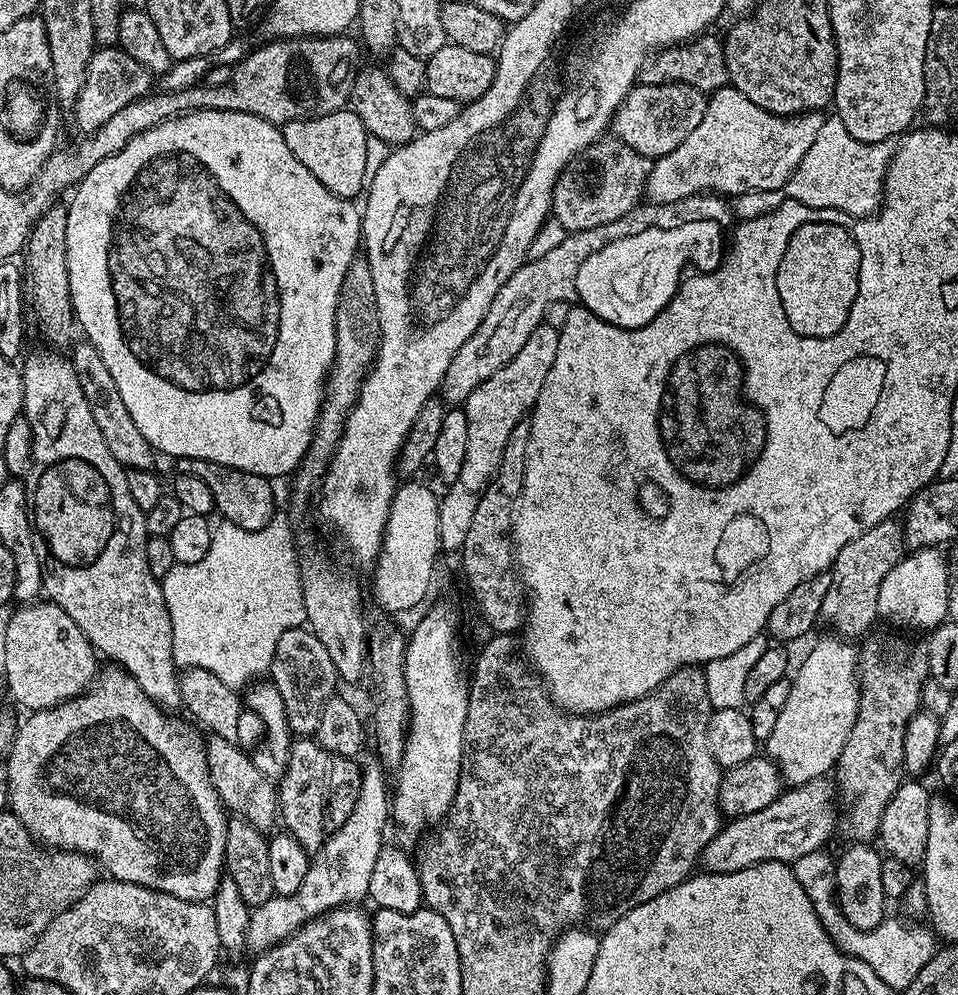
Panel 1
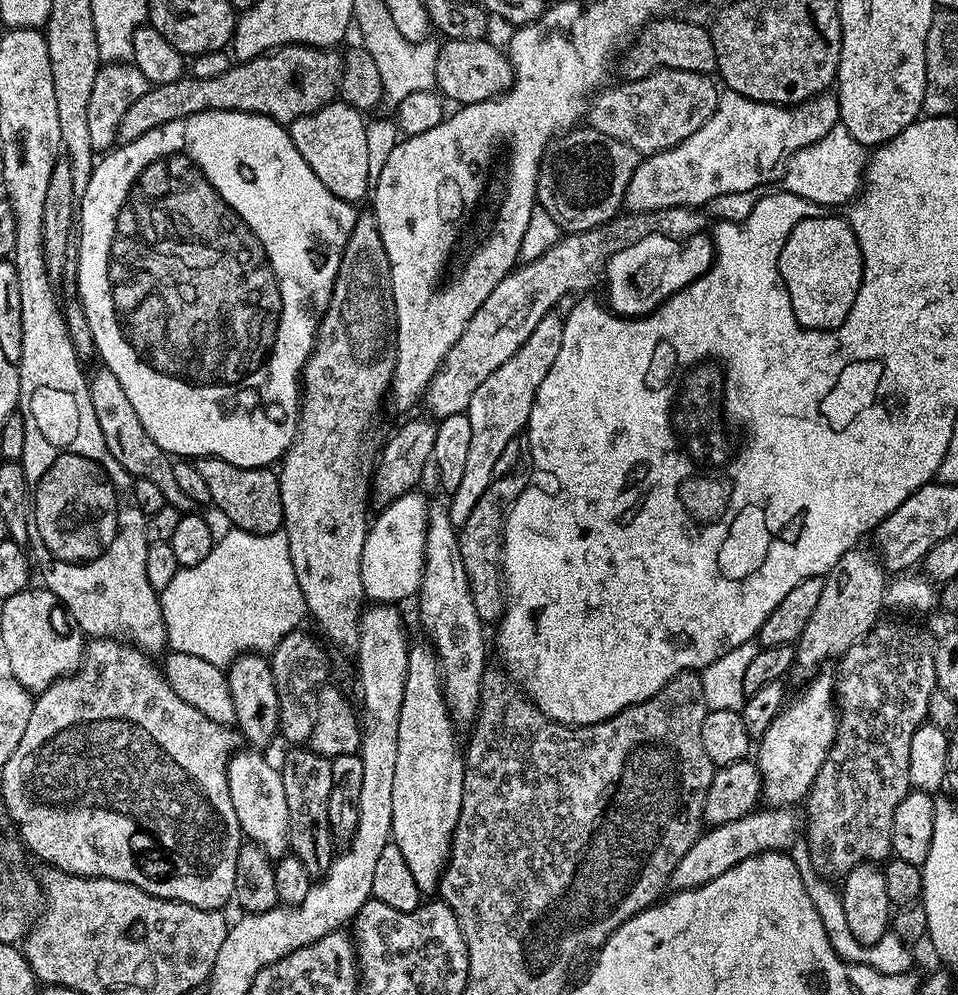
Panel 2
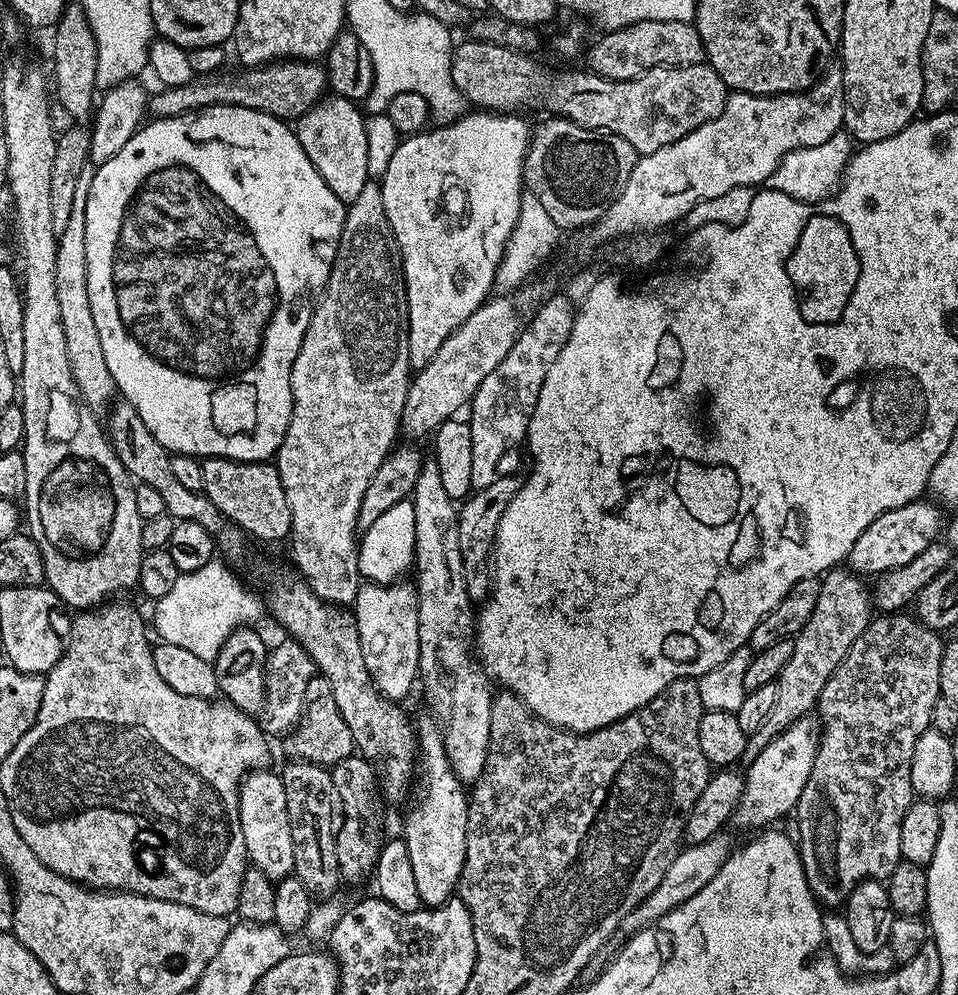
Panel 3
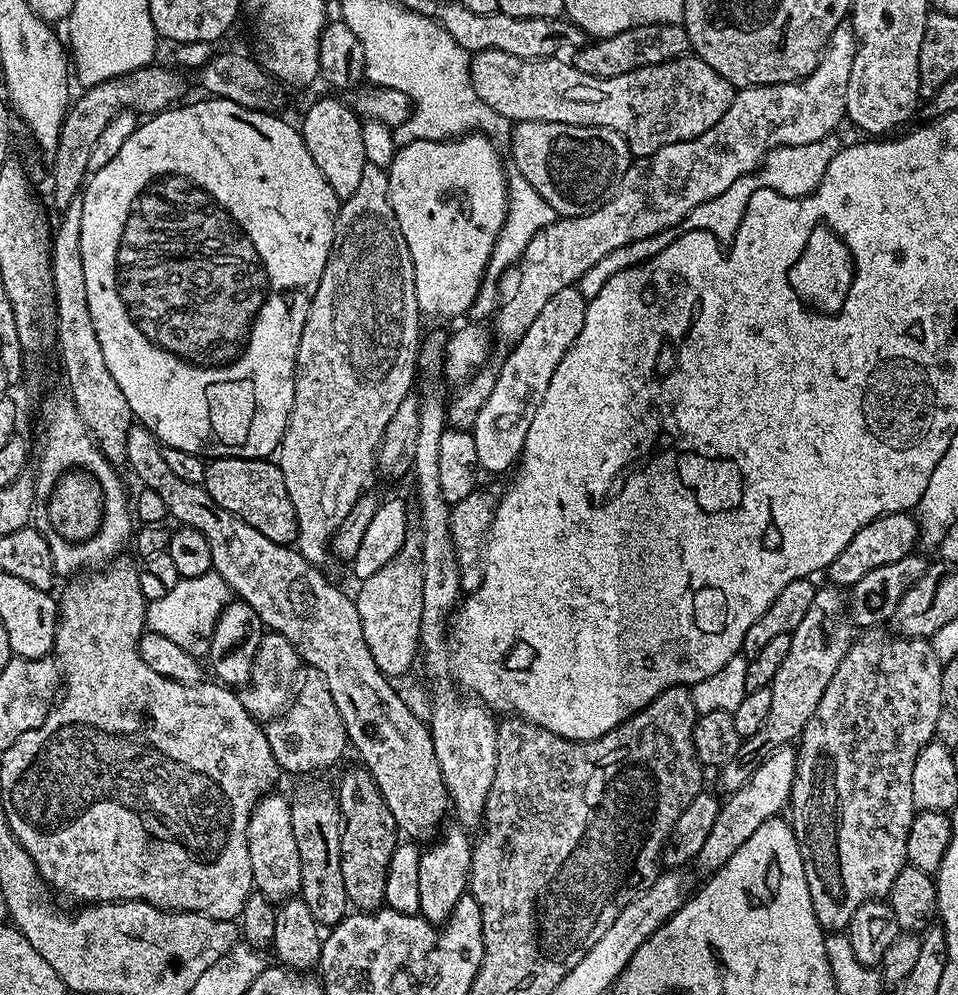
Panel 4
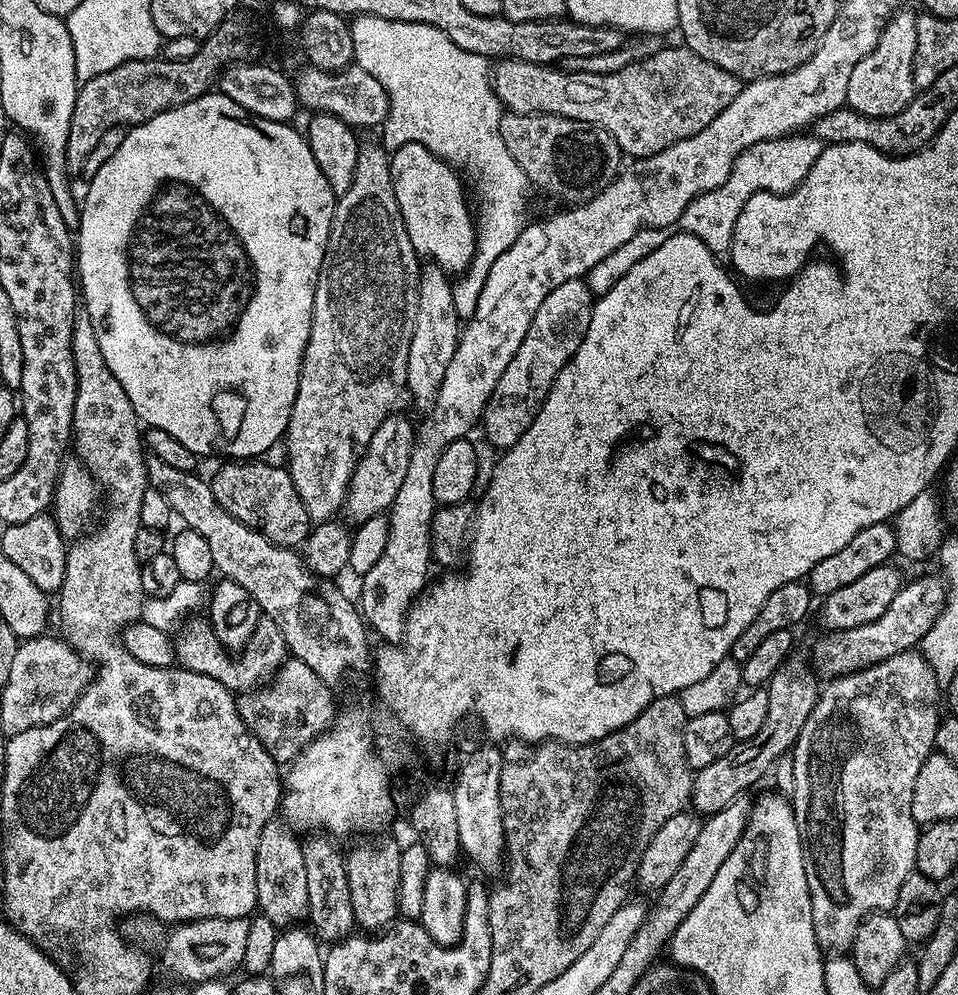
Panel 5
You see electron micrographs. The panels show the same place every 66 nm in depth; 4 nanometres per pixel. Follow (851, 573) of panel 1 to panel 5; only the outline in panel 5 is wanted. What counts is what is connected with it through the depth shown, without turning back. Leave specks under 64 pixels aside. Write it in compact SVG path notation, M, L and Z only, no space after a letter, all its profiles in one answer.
M785 662L766 685L770 698L766 713L766 723L760 727L754 738L733 743L732 748L718 762L710 762L710 766L699 769L692 777L691 807L701 817L713 816L718 810L730 806L739 796L745 795L772 767L791 753L796 745L798 734L802 734L802 726L806 726L806 718L810 718L810 710L814 710L821 689L816 688L818 677L811 667L803 668L800 664Z

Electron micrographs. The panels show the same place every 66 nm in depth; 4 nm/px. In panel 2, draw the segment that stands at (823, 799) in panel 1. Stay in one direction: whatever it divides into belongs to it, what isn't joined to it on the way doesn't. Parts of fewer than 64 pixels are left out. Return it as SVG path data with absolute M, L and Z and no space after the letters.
M765 807L763 810L751 812L749 816L738 818L734 822L726 822L717 828L709 827L701 831L699 838L682 854L682 862L672 871L671 887L676 890L697 888L714 878L718 874L726 874L738 862L751 856L760 856L764 852L779 852L788 850L802 832L802 820L796 817L797 809Z

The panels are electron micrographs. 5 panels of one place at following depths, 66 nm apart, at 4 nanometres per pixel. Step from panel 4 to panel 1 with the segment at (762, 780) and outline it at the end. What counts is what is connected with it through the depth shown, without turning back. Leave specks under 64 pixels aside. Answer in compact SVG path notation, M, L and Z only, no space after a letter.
M831 635L822 637L809 650L808 657L801 662L796 676L794 672L786 706L782 706L782 714L778 714L778 722L766 742L766 748L768 748L766 755L768 759L774 761L776 769L780 771L781 781L788 786L805 784L811 780L827 777L835 769L838 758L842 754L842 746L846 746L846 738L850 738L850 730L858 718L860 705L858 648L855 643L839 635Z

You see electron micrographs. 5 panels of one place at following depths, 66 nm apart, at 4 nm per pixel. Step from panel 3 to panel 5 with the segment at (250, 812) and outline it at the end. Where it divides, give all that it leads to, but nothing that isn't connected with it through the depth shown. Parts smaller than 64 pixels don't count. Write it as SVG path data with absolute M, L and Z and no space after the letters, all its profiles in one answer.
M273 818L262 830L256 851L256 903L259 911L277 926L292 926L308 915L304 846L297 833Z

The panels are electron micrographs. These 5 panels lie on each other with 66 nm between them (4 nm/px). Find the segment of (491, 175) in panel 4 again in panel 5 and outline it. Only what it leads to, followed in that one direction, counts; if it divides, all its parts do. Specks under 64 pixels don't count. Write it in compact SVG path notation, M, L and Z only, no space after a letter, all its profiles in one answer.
M421 144L399 145L391 153L390 163L398 210L416 255L427 258L448 274L463 272L476 253L476 225L473 209L468 209L464 197L461 173Z

